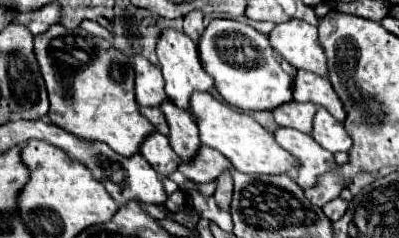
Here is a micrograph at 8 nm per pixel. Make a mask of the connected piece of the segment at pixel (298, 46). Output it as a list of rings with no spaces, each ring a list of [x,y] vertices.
[[[287,20],[275,24],[269,32],[273,50],[283,56],[291,66],[327,76],[327,60],[323,48],[317,42],[317,28],[303,20]]]

